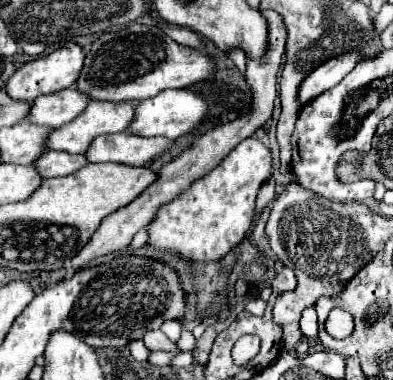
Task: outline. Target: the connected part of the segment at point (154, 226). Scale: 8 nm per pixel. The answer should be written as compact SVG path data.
M245 138L229 152L219 168L195 180L185 192L159 206L149 224L149 244L157 250L169 250L181 260L217 262L235 244L239 244L253 224L255 198L265 180L271 176L271 152L257 138Z

